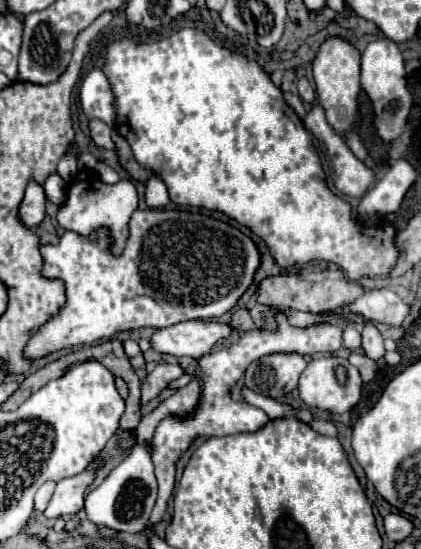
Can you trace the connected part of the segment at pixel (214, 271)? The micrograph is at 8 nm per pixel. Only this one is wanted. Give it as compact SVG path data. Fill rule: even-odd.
M137 210L129 222L129 240L119 258L107 252L107 242L109 238L105 236L105 230L97 230L91 238L83 238L75 232L65 232L57 246L41 246L45 260L43 274L49 278L65 280L67 304L39 330L37 336L29 340L25 348L27 358L37 360L49 352L77 344L91 344L101 338L113 338L125 330L165 328L185 320L207 320L223 316L247 290L255 270L259 268L257 246L245 234L221 220L185 210Z

